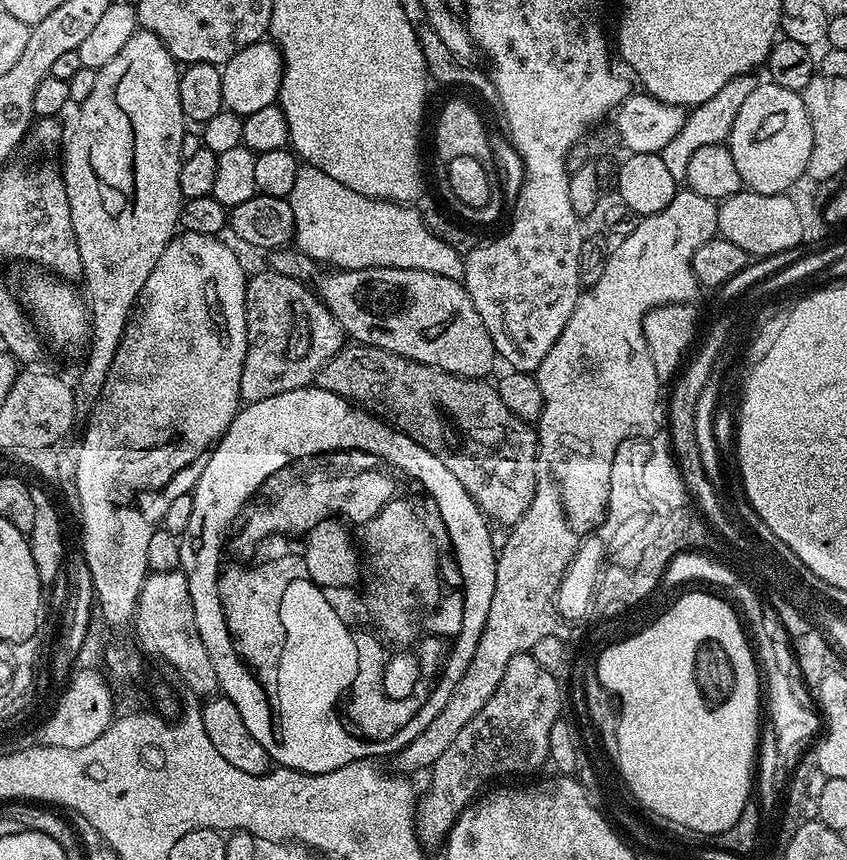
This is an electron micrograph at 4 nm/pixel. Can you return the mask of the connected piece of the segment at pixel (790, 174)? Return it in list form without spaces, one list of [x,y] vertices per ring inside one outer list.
[[[771,82],[757,83],[750,98],[742,102],[742,110],[738,110],[738,118],[734,118],[734,126],[728,135],[726,147],[734,158],[734,166],[738,166],[738,174],[745,189],[771,196],[787,193],[788,187],[799,176],[803,177],[807,173],[812,149],[812,127],[800,93],[786,90]]]

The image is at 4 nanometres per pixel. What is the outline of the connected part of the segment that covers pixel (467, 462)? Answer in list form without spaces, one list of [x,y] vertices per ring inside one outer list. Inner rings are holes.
[[[348,346],[320,368],[314,384],[371,412],[430,450],[462,482],[489,521],[514,526],[528,512],[536,489],[538,432],[506,410],[491,383],[467,380],[380,348]]]

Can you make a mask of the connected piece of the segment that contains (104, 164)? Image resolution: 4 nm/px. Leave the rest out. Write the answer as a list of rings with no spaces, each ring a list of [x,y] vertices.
[[[147,30],[136,31],[126,42],[126,46],[122,46],[122,50],[118,50],[118,54],[114,54],[114,58],[110,58],[110,62],[106,62],[106,66],[102,66],[97,71],[94,90],[90,90],[90,98],[86,98],[83,104],[79,105],[78,112],[80,112],[80,117],[76,120],[76,129],[73,130],[72,137],[69,140],[67,137],[66,147],[63,149],[65,152],[62,175],[66,186],[66,198],[70,202],[70,218],[74,226],[74,238],[80,255],[82,276],[83,280],[85,279],[85,286],[88,287],[86,296],[90,301],[91,324],[100,324],[100,332],[108,332],[108,328],[124,328],[124,325],[128,323],[130,313],[140,299],[140,293],[136,290],[136,288],[142,290],[140,280],[145,280],[144,276],[150,278],[148,268],[154,270],[152,260],[158,262],[156,252],[161,252],[160,248],[166,250],[166,246],[178,232],[182,207],[180,194],[182,155],[180,147],[186,131],[186,121],[180,101],[180,72],[178,71],[177,61],[173,60],[166,50],[166,46],[152,32]]]

